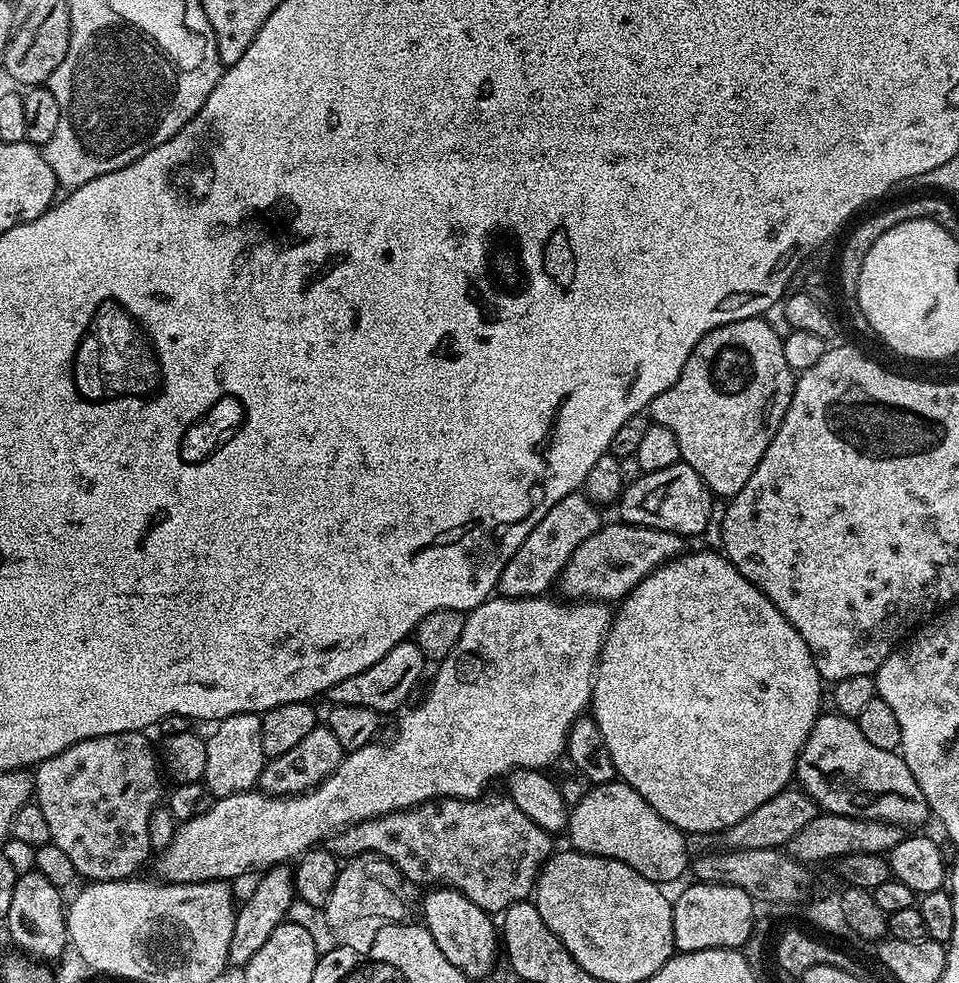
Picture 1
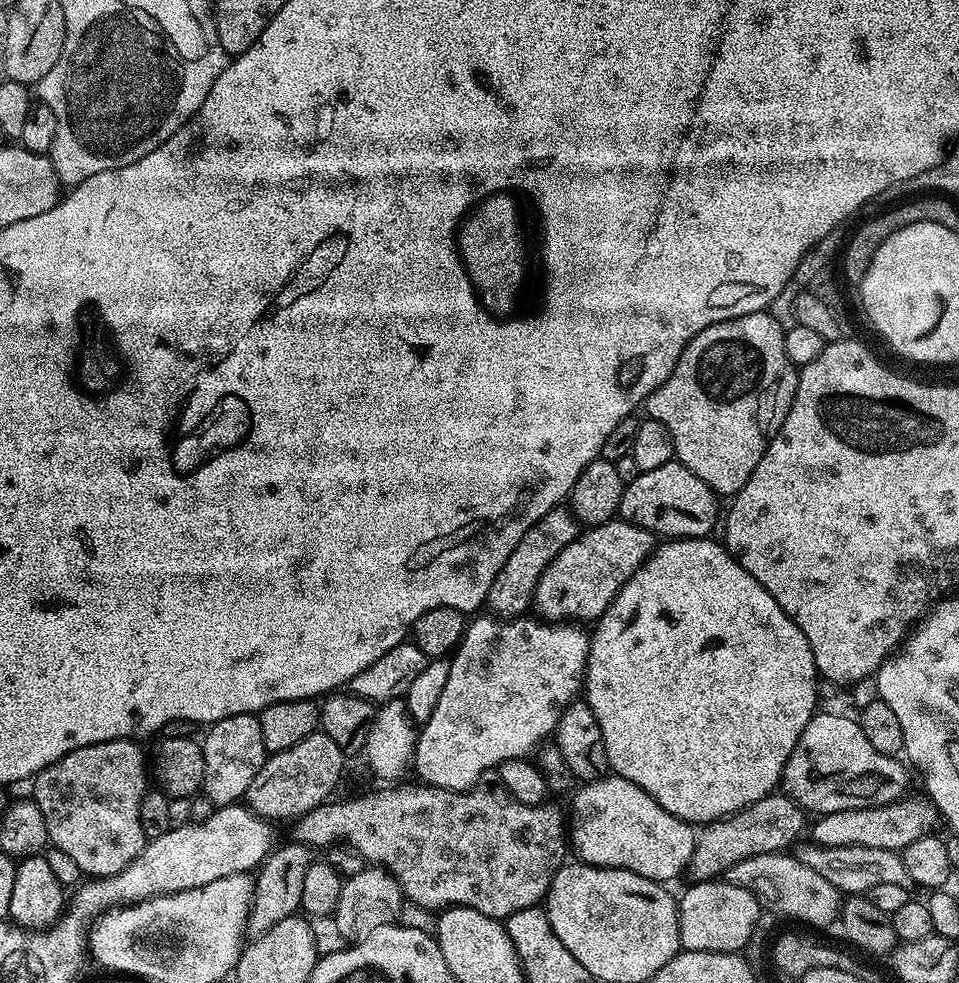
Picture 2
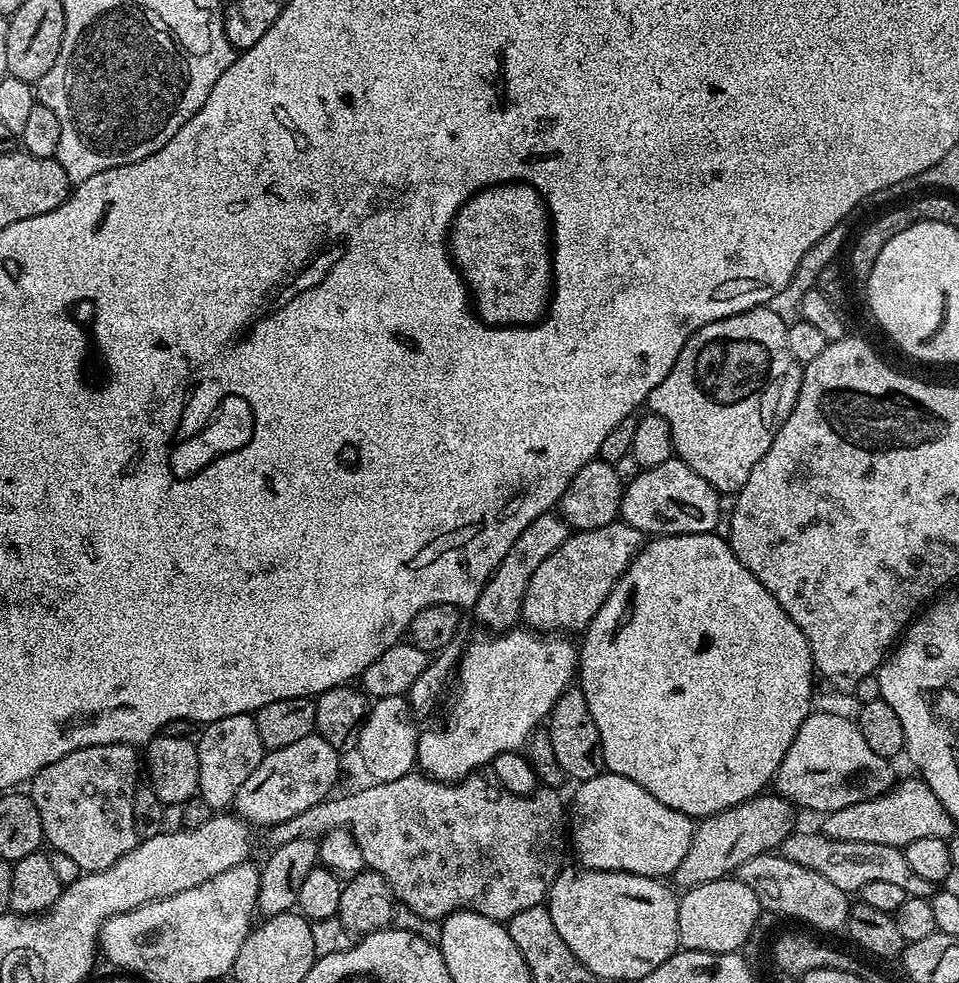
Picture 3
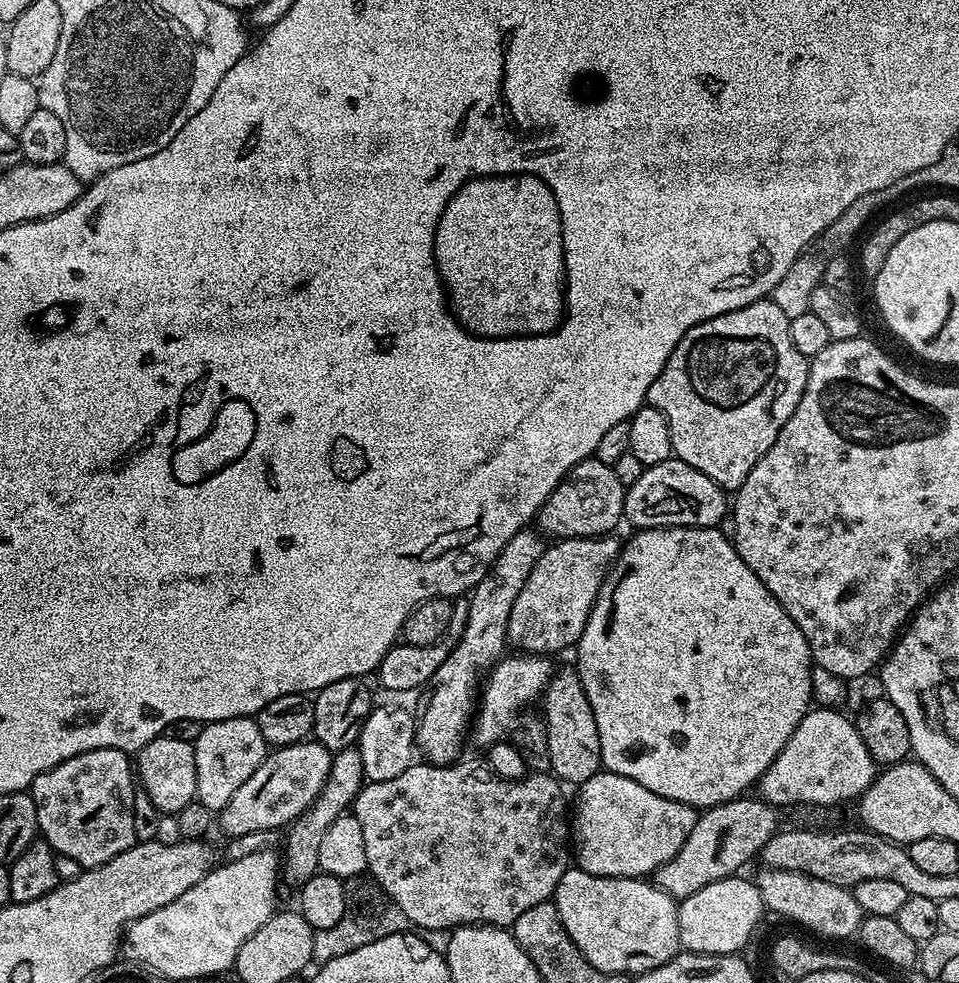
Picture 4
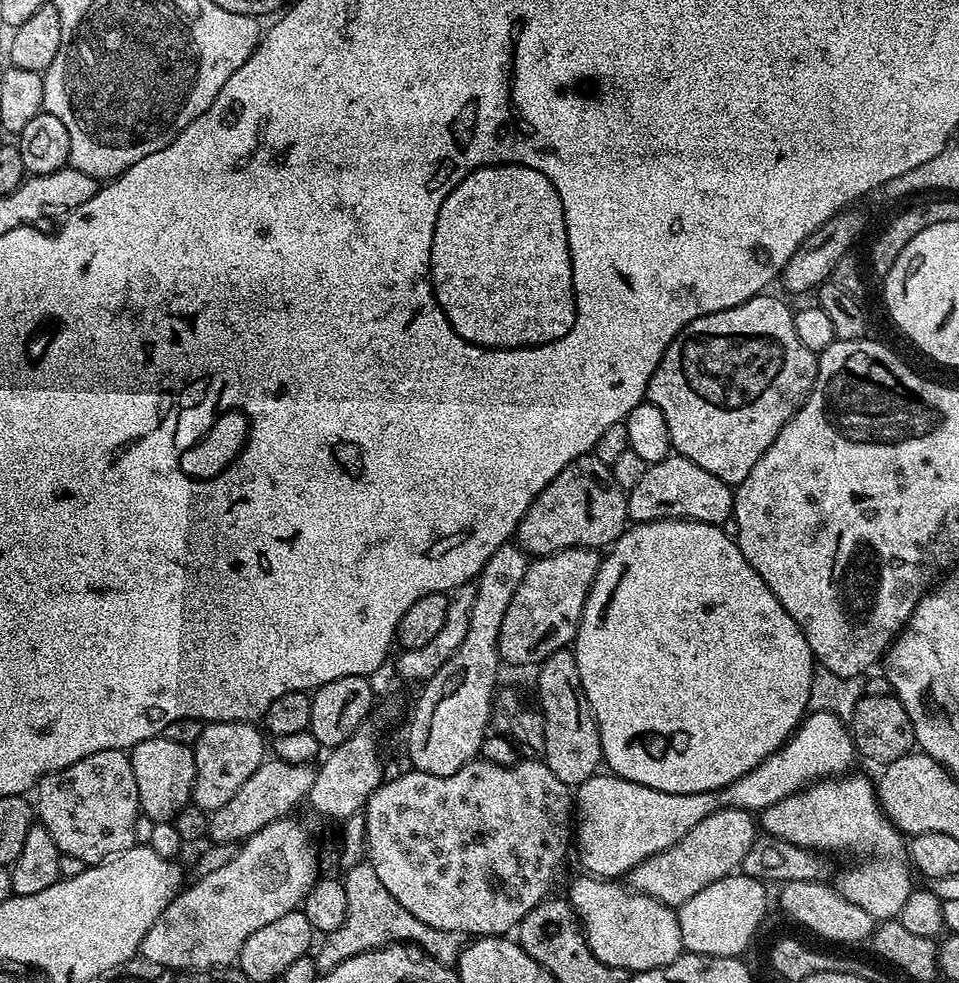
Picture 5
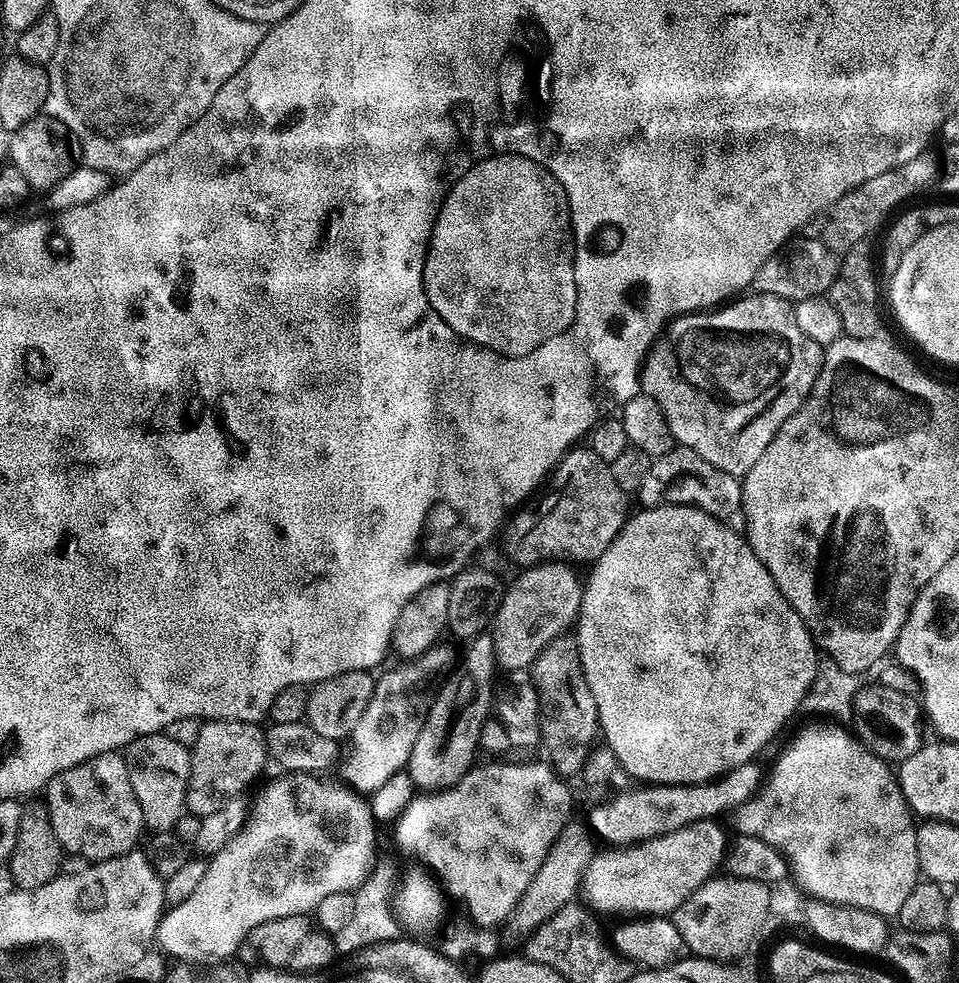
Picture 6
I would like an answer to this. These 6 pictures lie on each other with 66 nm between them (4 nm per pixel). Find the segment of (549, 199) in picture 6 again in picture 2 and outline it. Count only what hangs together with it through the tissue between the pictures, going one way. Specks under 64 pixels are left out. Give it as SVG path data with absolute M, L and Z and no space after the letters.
M508 194L489 197L478 204L471 215L461 223L458 233L458 247L464 258L468 277L472 279L472 285L476 287L481 301L493 309L510 307L516 300L516 291L524 284L524 240L520 237L520 220L516 217L516 204L512 200L515 199Z

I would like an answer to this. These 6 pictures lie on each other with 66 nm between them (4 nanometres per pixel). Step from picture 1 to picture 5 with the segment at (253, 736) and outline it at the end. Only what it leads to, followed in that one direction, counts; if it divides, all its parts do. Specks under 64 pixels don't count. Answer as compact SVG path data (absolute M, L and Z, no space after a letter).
M235 720L234 722L205 723L198 742L194 745L196 754L196 781L192 787L191 803L209 814L216 812L242 787L242 782L264 763L264 740L266 736L255 723Z

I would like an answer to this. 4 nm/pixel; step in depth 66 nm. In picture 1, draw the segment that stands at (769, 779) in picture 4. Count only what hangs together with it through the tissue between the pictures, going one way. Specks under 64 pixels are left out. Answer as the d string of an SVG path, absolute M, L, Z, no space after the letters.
M831 715L817 716L796 760L795 783L815 802L817 809L859 820L885 820L888 824L901 826L920 824L924 819L929 819L930 809L926 798L922 790L918 790L918 782L914 782L914 774L910 774L910 766L906 766L903 755L878 750L878 746L865 738L853 717Z

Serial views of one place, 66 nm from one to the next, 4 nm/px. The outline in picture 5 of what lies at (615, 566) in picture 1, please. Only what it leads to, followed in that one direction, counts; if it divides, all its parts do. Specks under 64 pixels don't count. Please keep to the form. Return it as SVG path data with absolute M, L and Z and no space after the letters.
M567 548L549 556L537 556L529 563L526 578L514 590L514 598L510 598L510 606L502 617L498 650L505 665L538 666L550 654L568 648L575 641L584 603L596 580L601 559L601 553L594 548Z

